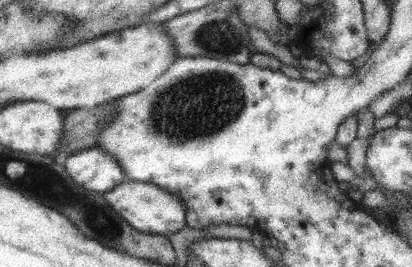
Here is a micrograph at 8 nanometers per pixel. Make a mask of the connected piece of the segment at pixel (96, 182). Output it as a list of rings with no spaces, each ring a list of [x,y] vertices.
[[[98,146],[81,149],[64,159],[62,166],[83,189],[104,195],[124,180],[122,166]]]

